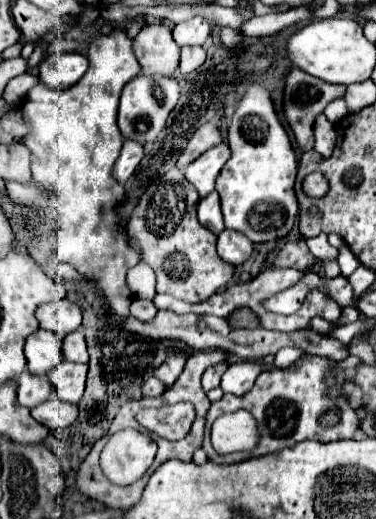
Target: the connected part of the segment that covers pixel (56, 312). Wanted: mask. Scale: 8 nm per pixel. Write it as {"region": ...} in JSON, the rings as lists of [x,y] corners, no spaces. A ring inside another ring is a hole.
{"region":[[[62,298],[58,302],[40,304],[36,310],[36,318],[40,322],[40,328],[54,332],[62,340],[72,330],[78,330],[82,322],[82,312],[74,302]]]}

